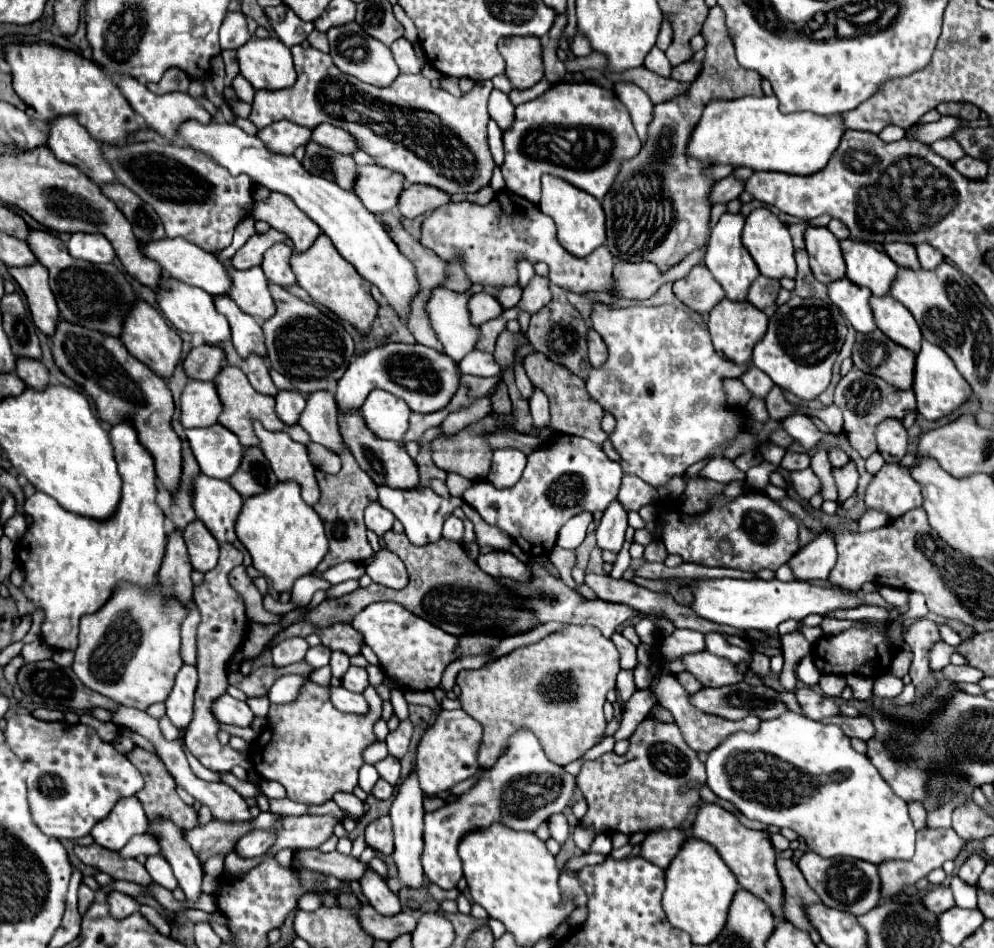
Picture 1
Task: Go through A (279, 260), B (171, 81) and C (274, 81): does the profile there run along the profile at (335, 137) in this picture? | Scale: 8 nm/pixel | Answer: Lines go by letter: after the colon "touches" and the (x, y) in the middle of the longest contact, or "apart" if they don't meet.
A: apart
B: apart
C: apart

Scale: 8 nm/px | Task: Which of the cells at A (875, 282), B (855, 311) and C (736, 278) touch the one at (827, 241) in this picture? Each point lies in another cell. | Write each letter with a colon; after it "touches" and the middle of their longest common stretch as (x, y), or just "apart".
A: touches (843, 258)
B: touches (836, 280)
C: apart

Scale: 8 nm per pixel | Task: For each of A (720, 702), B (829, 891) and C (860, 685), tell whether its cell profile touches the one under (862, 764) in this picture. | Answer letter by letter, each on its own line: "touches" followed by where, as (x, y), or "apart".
A: touches (774, 717)
B: touches (842, 856)
C: apart

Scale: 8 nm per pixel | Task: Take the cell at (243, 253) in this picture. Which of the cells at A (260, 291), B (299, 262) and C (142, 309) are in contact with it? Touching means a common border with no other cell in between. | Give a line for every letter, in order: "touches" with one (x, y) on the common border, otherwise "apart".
A: touches (243, 269)
B: apart
C: apart

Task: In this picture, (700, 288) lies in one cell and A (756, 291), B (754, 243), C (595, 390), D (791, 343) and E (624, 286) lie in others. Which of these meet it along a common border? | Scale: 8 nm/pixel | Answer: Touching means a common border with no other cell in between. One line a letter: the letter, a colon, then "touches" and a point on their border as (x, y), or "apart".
A: apart
B: apart
C: touches (687, 310)
D: apart
E: touches (687, 273)

